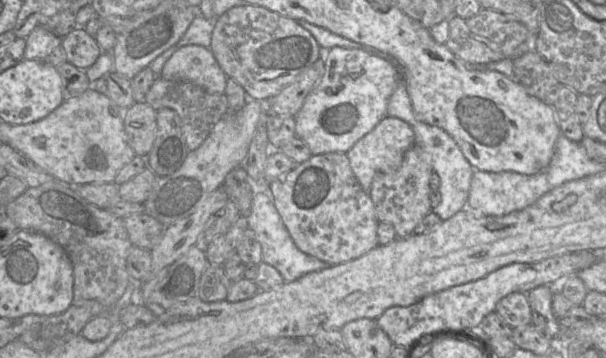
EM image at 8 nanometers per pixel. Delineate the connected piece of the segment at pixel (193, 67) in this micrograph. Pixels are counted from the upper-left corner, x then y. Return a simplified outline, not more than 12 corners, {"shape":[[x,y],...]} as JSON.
{"shape":[[186,45],[160,77],[190,81],[217,94],[228,79],[211,50]]}

